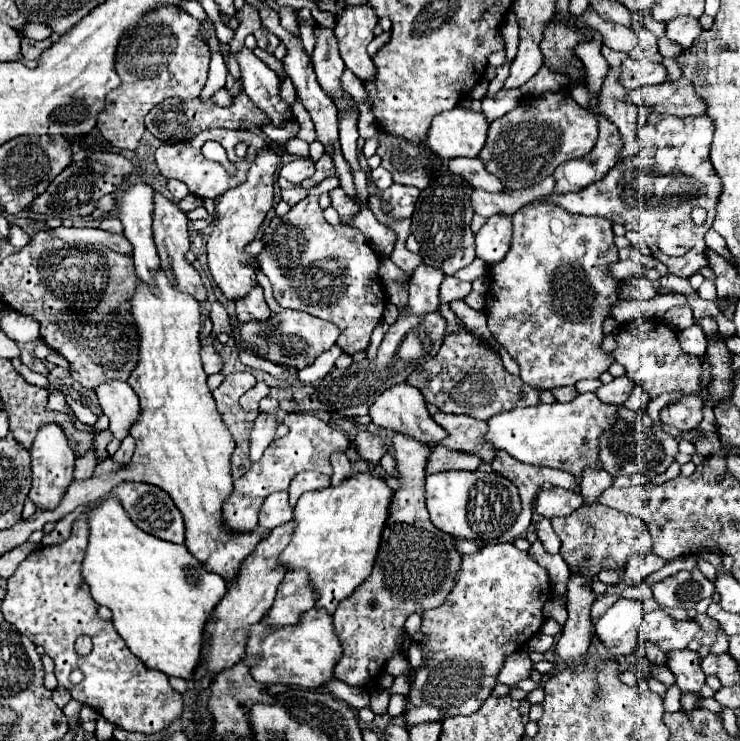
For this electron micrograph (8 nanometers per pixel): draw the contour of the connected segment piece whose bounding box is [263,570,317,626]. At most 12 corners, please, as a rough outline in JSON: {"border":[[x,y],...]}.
{"border":[[287,572],[265,624],[295,624],[317,596],[307,574]]}

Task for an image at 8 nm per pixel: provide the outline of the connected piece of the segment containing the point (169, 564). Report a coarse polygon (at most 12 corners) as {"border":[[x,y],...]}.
{"border":[[89,504],[81,574],[145,666],[191,680],[227,592],[185,544]]}

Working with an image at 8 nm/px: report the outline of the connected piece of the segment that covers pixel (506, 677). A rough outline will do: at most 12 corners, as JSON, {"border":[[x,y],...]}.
{"border":[[525,648],[509,654],[497,682],[515,686],[529,678],[533,662]]}

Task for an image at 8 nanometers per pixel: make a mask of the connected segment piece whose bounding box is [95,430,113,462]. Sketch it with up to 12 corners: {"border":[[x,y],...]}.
{"border":[[109,430],[97,434],[97,456],[105,460],[105,446],[113,440]]}

